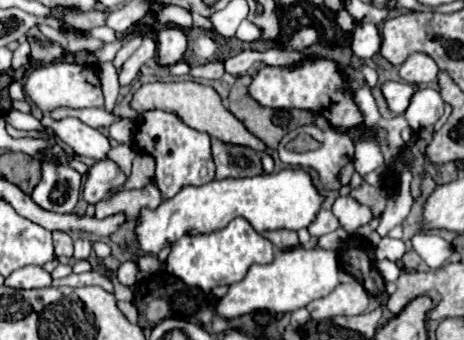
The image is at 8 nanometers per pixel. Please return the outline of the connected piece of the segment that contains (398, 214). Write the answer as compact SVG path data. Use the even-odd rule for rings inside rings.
M406 169L406 171L402 173L402 183L400 183L398 189L396 189L396 195L398 195L398 197L390 197L390 199L388 199L386 209L384 209L384 213L382 213L382 217L380 217L380 223L378 223L378 227L376 227L376 231L378 231L380 237L386 237L388 231L390 231L394 225L402 223L402 221L408 217L408 213L410 213L410 209L412 209L412 203L414 203L412 197L410 197L410 191L408 191L410 181L412 181L412 173L410 173L410 169Z

